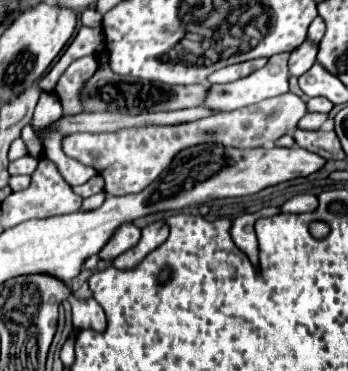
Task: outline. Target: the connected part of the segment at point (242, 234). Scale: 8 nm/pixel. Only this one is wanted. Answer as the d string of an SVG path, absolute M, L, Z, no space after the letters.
M263 208L259 214L243 214L233 220L233 240L239 248L243 248L251 260L253 266L259 264L257 260L257 240L255 240L255 222L263 216L273 216L277 214L279 208Z

